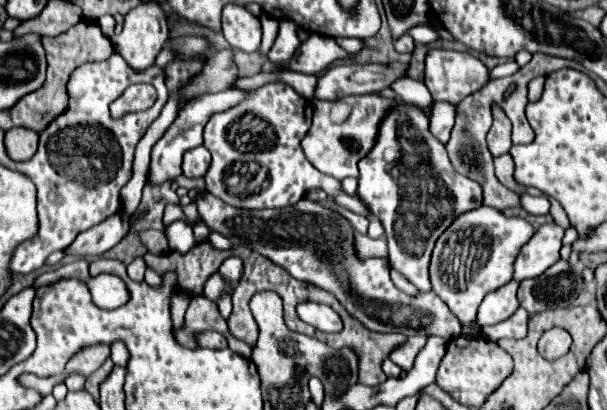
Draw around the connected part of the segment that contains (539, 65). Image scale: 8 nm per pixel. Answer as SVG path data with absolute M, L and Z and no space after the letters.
M534 54L532 60L520 68L516 74L506 76L506 78L496 78L490 80L488 84L484 84L484 88L472 92L472 96L466 96L462 102L456 104L456 124L452 128L452 136L446 142L446 150L448 150L448 158L452 162L452 166L456 168L456 172L476 180L482 188L488 186L488 180L492 178L492 174L488 172L494 166L492 154L486 146L486 134L488 128L492 126L492 108L494 104L498 104L505 111L512 124L511 141L512 144L528 144L534 140L534 131L532 130L526 115L525 109L528 104L528 82L536 76L548 76L554 70L562 70L562 68L574 68L574 70L584 70L580 64L576 64L574 60L566 60L566 58L556 58L556 56L548 56L548 54Z

